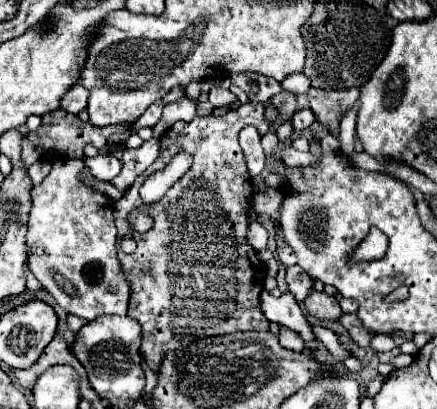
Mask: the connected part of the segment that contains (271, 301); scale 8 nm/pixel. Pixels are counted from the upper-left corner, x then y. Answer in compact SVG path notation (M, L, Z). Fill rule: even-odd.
M262 292L262 296L260 296L260 308L262 308L264 316L266 316L270 322L276 322L276 324L280 324L280 326L286 326L286 328L298 332L298 334L302 336L302 340L304 340L306 350L308 350L310 356L312 356L312 352L314 352L316 346L318 346L318 340L316 340L316 336L314 336L314 332L312 332L312 326L310 326L308 320L306 320L304 312L300 310L298 302L294 300L294 296L292 296L290 292L282 294L280 298L274 298L272 294Z

